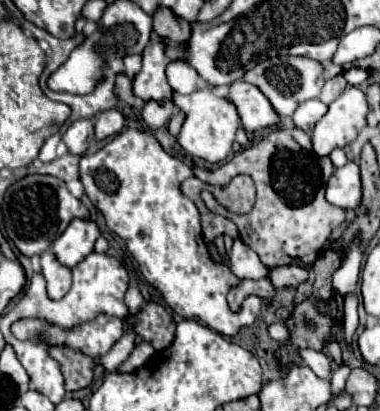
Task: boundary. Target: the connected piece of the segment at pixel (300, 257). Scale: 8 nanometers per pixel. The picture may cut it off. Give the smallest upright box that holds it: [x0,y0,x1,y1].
[201,127,346,269]

